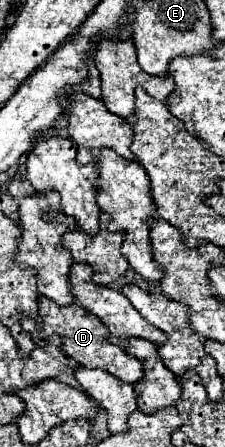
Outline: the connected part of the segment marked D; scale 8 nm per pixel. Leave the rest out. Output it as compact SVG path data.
M40 298L40 316L44 320L44 328L40 330L28 316L22 320L24 328L34 332L34 342L38 346L46 346L46 340L52 334L60 334L62 338L62 350L66 352L66 356L70 356L72 360L76 360L80 366L84 368L100 368L106 370L110 374L114 374L120 382L126 384L136 384L142 380L142 364L138 362L138 358L126 354L120 346L114 346L114 342L110 340L110 332L106 330L106 326L102 324L102 320L90 312L86 312L78 302L70 304L70 306L58 306L52 300Z

